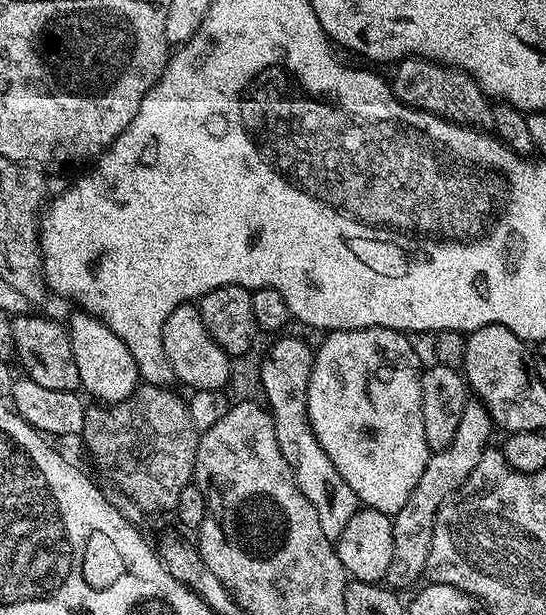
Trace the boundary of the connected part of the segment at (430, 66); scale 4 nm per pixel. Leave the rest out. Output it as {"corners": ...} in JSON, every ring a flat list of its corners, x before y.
{"corners":[[417,56,402,59,397,63,395,70,394,78,391,77,390,80,391,90,406,106,428,111,429,114,471,128,480,128,493,121,493,107,488,101,487,95,466,71,441,66,438,62]]}

